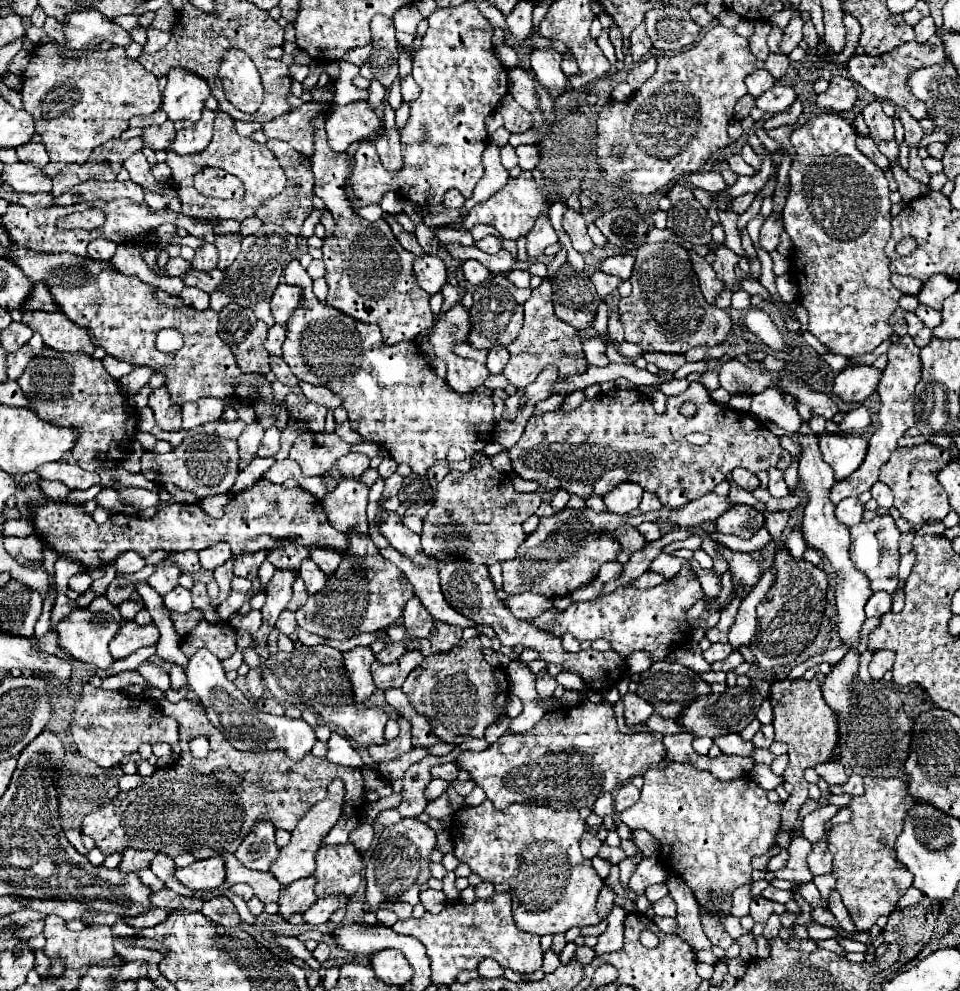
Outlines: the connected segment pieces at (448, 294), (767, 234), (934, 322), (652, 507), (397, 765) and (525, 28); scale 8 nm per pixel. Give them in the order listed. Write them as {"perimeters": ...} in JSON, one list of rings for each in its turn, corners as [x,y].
{"perimeters":[[[[449,281],[445,283],[445,287],[443,287],[443,297],[445,297],[445,301],[443,301],[443,309],[441,311],[445,311],[445,309],[451,309],[457,301],[459,301],[459,293],[457,293],[457,287],[453,287]]],[[[773,213],[771,217],[765,219],[763,227],[761,227],[761,237],[759,237],[759,243],[763,249],[767,251],[773,251],[779,243],[779,235],[783,233],[783,223],[781,223],[781,215],[779,213]]],[[[919,305],[917,311],[915,311],[915,315],[917,315],[917,317],[925,323],[925,327],[929,327],[929,329],[935,329],[935,327],[941,325],[941,313],[935,311],[935,309],[931,309],[931,307],[927,307],[927,305]]],[[[645,491],[643,493],[643,499],[641,499],[641,505],[639,505],[639,509],[641,511],[657,511],[657,509],[661,509],[663,505],[661,505],[661,501],[659,501],[659,497],[657,495],[653,495],[653,493],[649,493],[649,491]]],[[[411,749],[409,753],[399,755],[399,757],[393,759],[393,761],[379,763],[379,769],[377,769],[377,771],[379,771],[387,781],[395,781],[395,779],[401,779],[401,777],[405,775],[405,771],[407,771],[413,763],[421,761],[425,755],[427,755],[425,749]]],[[[519,1],[513,13],[507,15],[507,27],[509,31],[517,37],[517,41],[527,39],[531,33],[531,13],[533,13],[533,3],[531,1]]]]}

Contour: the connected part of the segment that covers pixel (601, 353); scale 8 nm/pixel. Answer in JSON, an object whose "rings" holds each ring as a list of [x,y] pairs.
{"rings":[[[591,337],[583,343],[583,351],[585,351],[585,357],[589,361],[589,365],[595,365],[595,367],[605,367],[609,361],[605,357],[605,343],[601,337]]]}

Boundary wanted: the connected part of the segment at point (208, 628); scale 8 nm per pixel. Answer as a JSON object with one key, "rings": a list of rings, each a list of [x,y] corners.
{"rings":[[[201,621],[191,633],[187,633],[181,641],[181,651],[191,657],[197,649],[209,649],[217,659],[227,659],[235,653],[237,641],[235,641],[235,629],[231,625],[213,627],[211,623]]]}

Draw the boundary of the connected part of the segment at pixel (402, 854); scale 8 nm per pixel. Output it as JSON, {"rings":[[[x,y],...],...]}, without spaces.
{"rings":[[[401,819],[397,825],[383,829],[377,839],[375,849],[369,851],[369,859],[365,865],[365,879],[367,879],[367,903],[371,907],[379,905],[381,901],[407,901],[415,905],[419,901],[419,887],[427,883],[431,877],[431,853],[437,845],[435,831],[421,823],[419,819]]]}

